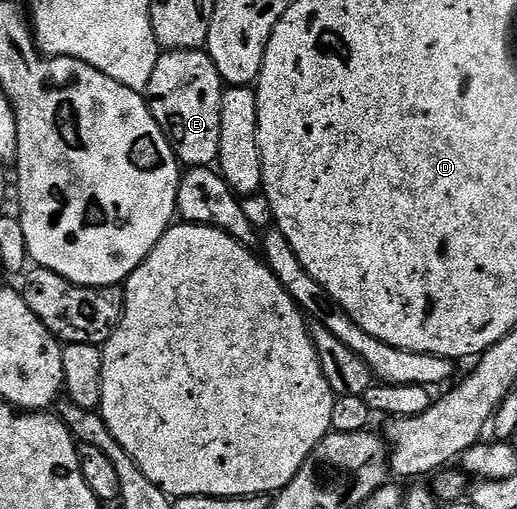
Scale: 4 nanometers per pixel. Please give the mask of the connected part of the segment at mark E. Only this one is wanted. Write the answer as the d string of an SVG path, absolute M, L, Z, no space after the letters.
M205 50L164 51L145 89L157 126L163 128L180 165L206 168L219 159L221 146L221 102L225 85L213 58Z

